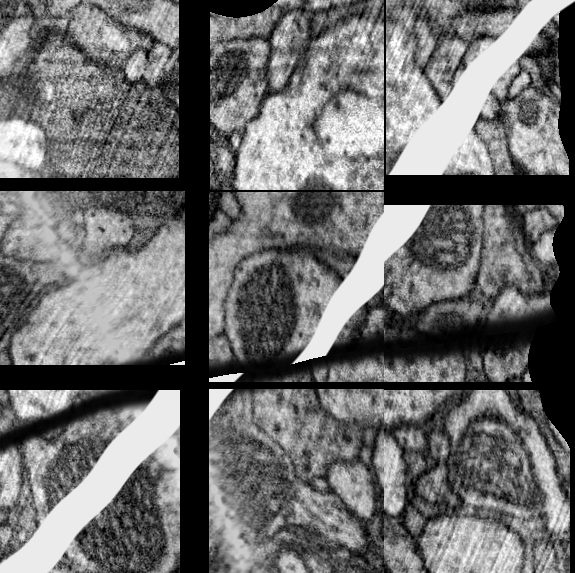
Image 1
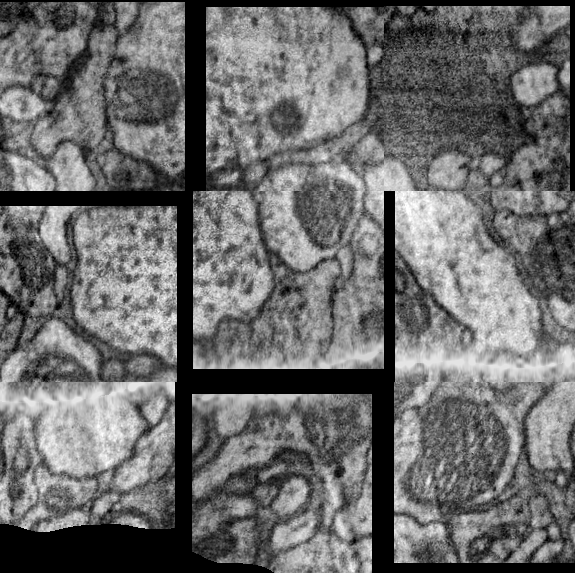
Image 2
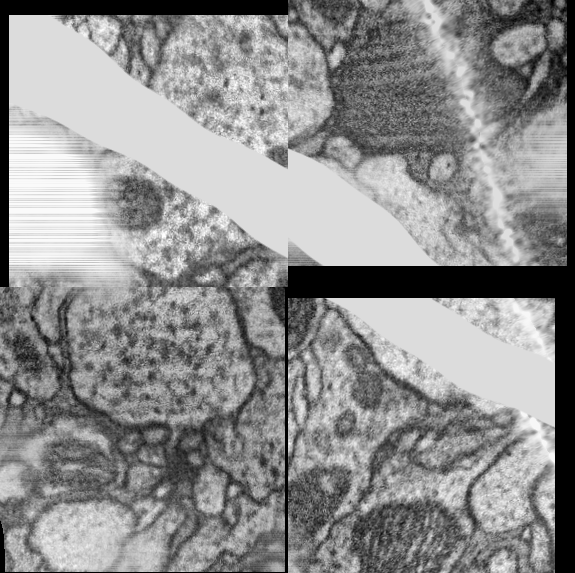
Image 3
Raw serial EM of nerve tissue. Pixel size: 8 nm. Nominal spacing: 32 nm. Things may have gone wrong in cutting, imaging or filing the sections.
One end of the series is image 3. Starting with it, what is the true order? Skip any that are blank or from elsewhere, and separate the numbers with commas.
3, 2, 1

